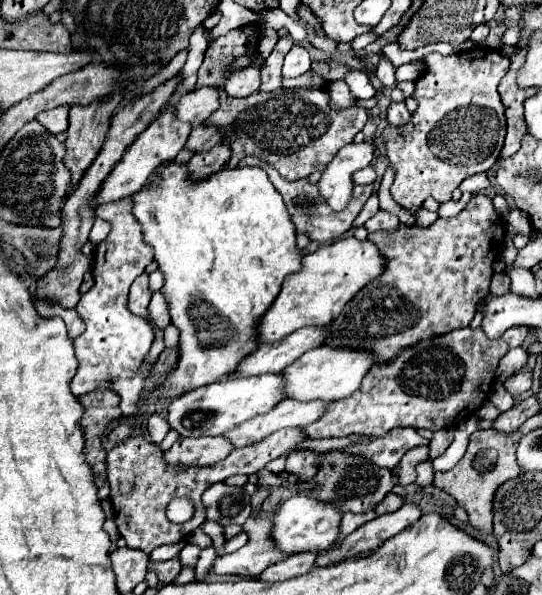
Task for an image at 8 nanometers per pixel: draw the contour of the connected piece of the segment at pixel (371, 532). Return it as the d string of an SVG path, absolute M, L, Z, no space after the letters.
M404 503L398 511L380 515L362 527L358 527L354 533L350 533L338 549L330 549L318 555L316 565L326 567L338 561L344 561L348 557L354 557L358 553L368 553L370 549L380 547L386 539L398 535L406 527L410 527L414 521L418 521L422 515L420 507L414 503Z

